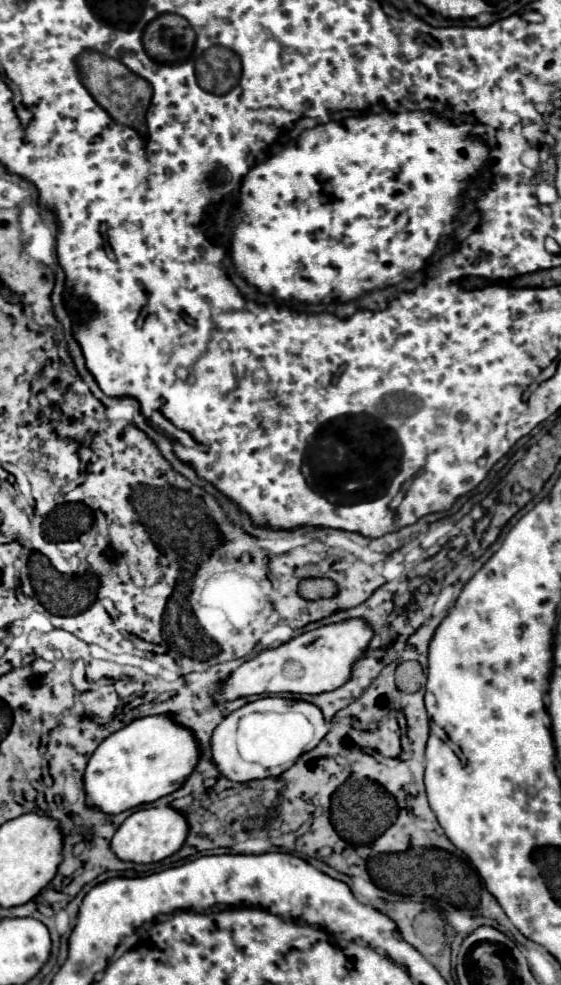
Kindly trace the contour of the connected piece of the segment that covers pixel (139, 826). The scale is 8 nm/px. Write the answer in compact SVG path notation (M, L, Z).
M165 806L165 808L143 808L133 812L115 832L111 838L111 850L119 860L125 862L135 862L135 864L151 864L151 862L161 862L163 858L175 854L185 838L187 838L187 820L181 812Z

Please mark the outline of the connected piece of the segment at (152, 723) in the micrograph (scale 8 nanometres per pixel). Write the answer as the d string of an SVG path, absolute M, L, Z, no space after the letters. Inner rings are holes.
M147 716L133 720L129 726L107 736L107 740L103 740L89 758L87 768L83 772L83 790L87 806L99 808L101 812L107 814L119 814L137 808L141 804L151 804L161 796L167 796L177 788L181 788L187 776L193 772L197 758L199 758L199 746L195 742L195 736L191 736L191 730L175 724L169 716Z

